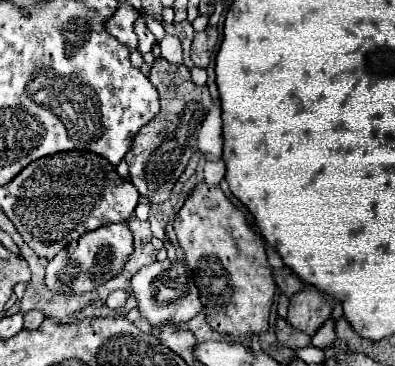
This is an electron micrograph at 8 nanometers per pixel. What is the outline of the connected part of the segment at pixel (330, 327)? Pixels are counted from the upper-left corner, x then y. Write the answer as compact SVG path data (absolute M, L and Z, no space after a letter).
M328 320L320 332L316 332L316 336L312 336L312 346L320 346L320 348L330 348L336 342L336 322Z

